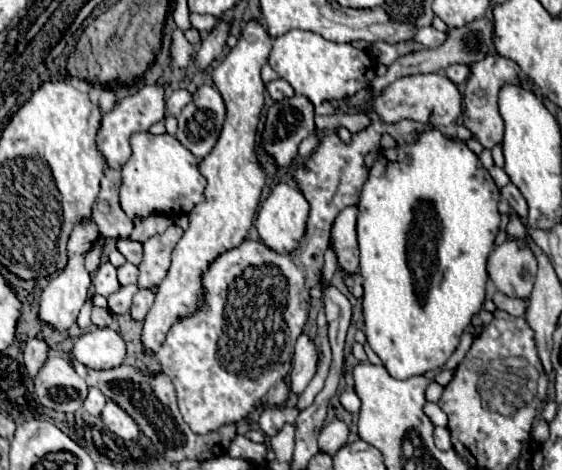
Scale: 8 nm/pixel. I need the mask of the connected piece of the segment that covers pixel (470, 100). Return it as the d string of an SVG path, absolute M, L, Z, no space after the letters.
M487 55L483 63L475 63L463 91L463 125L475 133L485 149L493 149L503 141L503 119L497 111L497 93L507 83L521 83L521 69L515 61L501 55Z

